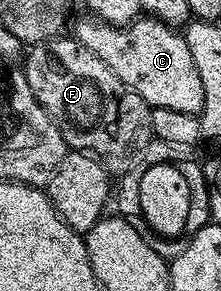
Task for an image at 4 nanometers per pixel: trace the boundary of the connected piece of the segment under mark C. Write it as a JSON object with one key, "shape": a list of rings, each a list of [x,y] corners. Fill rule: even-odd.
{"shape":[[[85,16],[77,26],[75,37],[150,108],[175,108],[175,112],[200,115],[205,103],[203,80],[199,80],[199,68],[191,60],[191,48],[187,48],[184,33],[152,16],[138,17],[127,26],[112,26],[110,22]]]}

